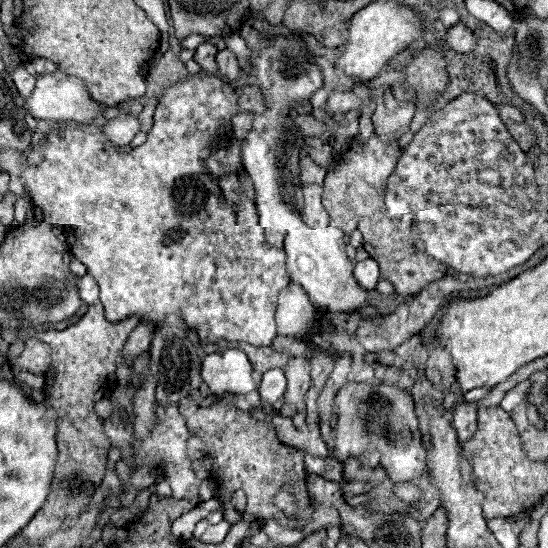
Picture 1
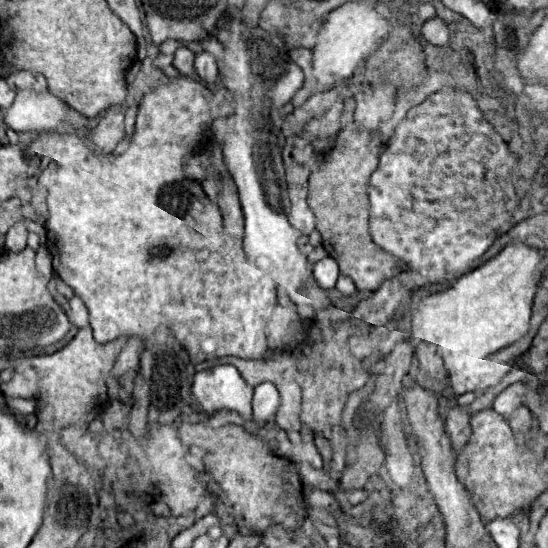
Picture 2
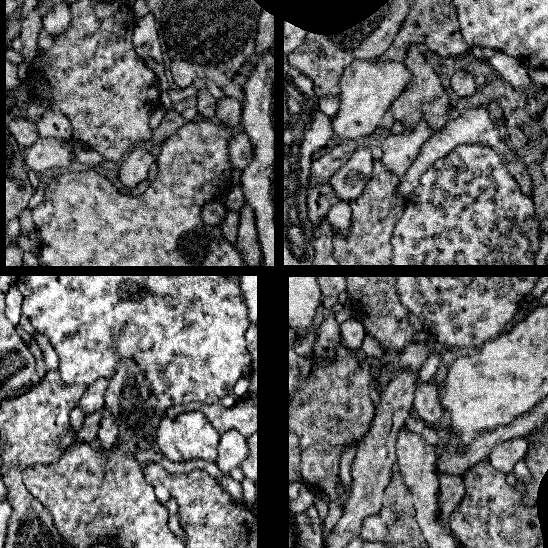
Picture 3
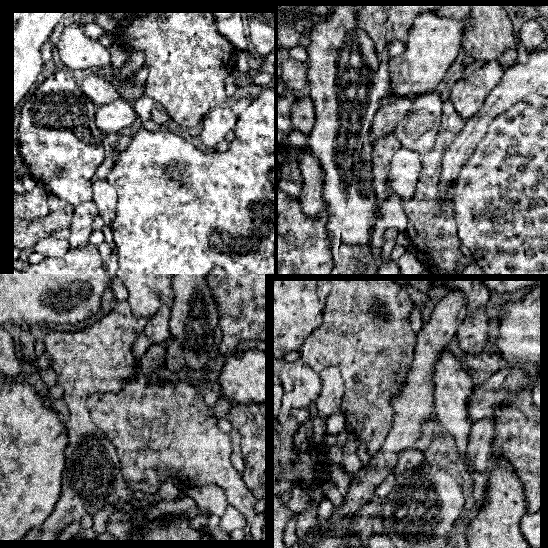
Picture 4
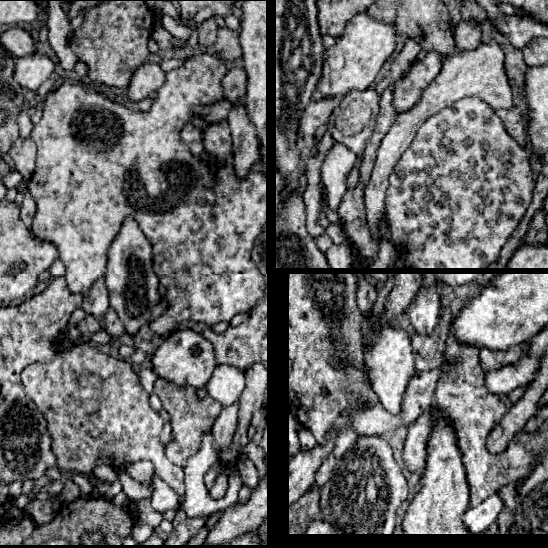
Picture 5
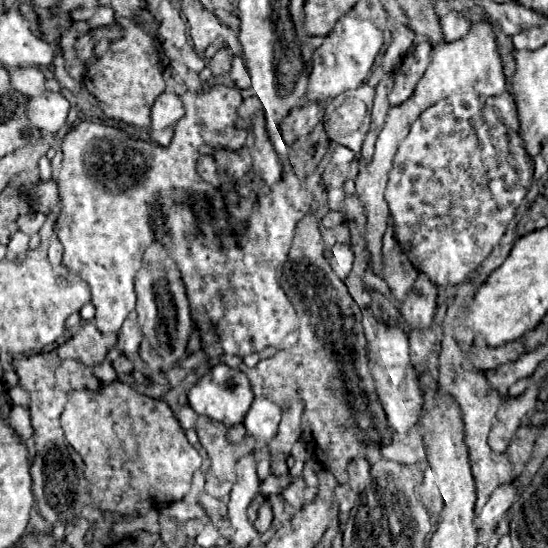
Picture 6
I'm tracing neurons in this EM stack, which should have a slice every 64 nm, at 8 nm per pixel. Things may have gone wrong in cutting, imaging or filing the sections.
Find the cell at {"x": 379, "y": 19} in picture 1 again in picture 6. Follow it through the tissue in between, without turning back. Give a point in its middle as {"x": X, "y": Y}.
{"x": 340, "y": 65}

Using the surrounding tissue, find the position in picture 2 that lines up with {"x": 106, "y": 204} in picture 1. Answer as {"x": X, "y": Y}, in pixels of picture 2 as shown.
{"x": 118, "y": 224}

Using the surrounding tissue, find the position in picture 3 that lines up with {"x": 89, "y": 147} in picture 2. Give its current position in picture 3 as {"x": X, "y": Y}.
{"x": 111, "y": 191}

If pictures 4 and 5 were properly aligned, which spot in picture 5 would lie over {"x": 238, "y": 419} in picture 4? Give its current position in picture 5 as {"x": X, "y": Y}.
{"x": 171, "y": 400}

